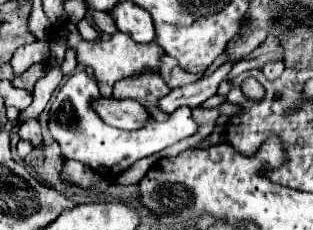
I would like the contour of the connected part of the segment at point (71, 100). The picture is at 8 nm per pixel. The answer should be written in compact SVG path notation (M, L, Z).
M76 70L68 78L68 82L60 88L60 92L58 92L58 96L56 96L56 100L50 108L48 128L50 128L50 134L58 140L60 148L62 148L62 156L82 162L84 166L102 174L106 180L116 180L136 160L158 154L164 148L172 146L174 142L188 138L188 136L198 132L198 124L194 122L188 106L180 106L164 122L150 118L144 128L134 130L134 132L112 128L92 108L92 102L96 102L98 98L102 98L102 94L98 92L96 78L86 74L84 70Z

